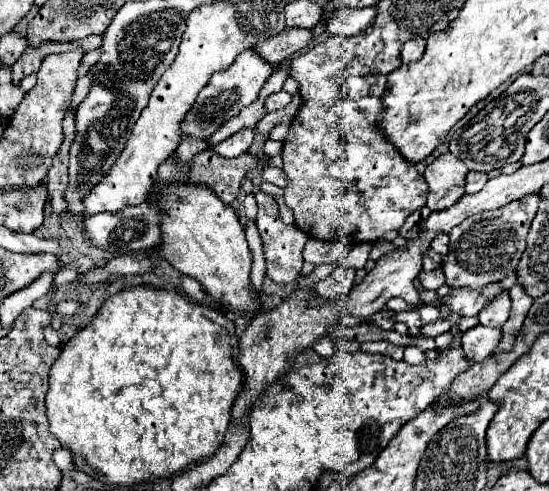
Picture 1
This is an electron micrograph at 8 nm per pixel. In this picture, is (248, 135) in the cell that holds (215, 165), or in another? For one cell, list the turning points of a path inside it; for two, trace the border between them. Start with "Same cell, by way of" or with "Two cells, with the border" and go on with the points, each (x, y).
Two cells, with the border (209, 149), (224, 158), (235, 158), (248, 151)

